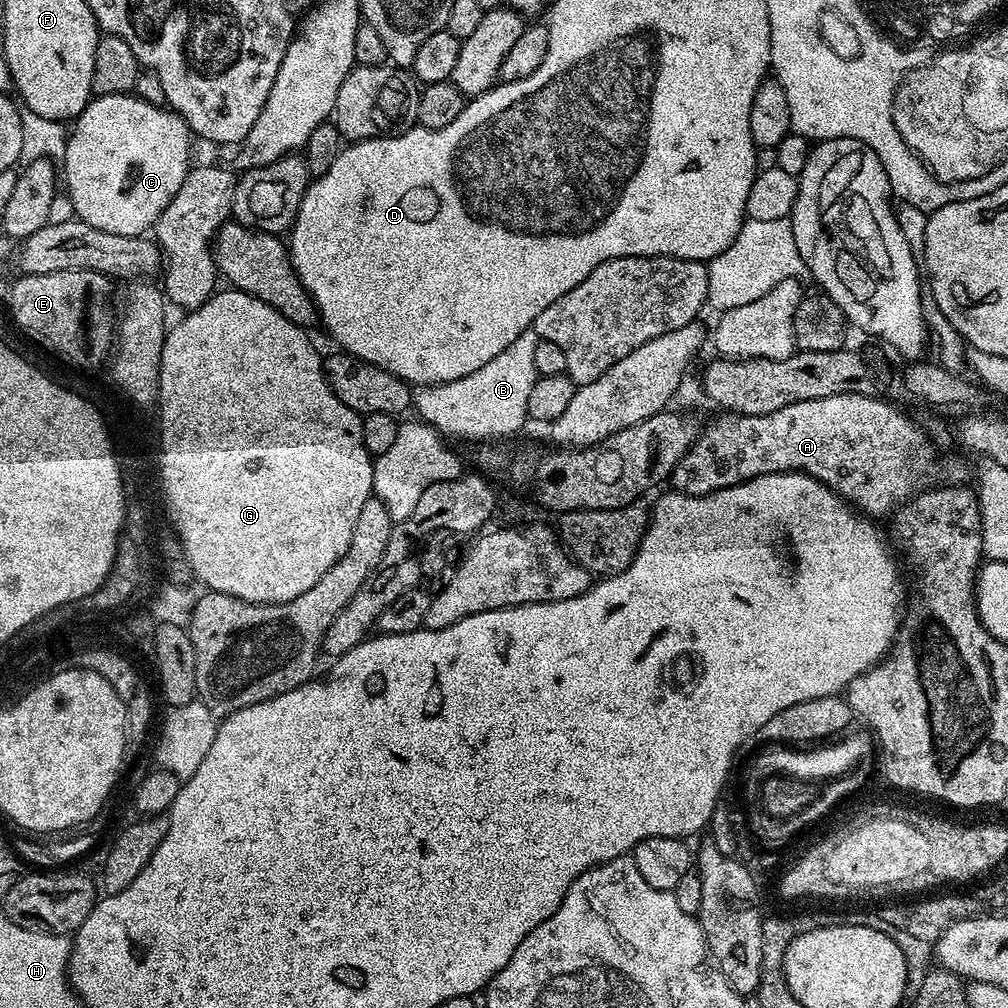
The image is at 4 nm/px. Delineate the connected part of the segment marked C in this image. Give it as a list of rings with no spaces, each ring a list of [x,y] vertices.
[[[135,94],[96,96],[89,100],[82,115],[77,116],[71,125],[68,145],[62,157],[62,176],[68,179],[68,196],[76,211],[73,212],[75,219],[110,234],[145,235],[188,177],[188,136],[190,129],[181,116]]]

